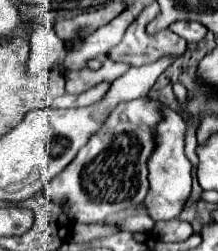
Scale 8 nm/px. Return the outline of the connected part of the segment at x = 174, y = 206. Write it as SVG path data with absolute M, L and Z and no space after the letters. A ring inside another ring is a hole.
M165 107L163 125L157 127L157 149L153 151L153 157L149 159L151 189L143 201L149 217L155 223L177 219L191 193L191 179L185 179L185 175L191 173L191 163L185 159L185 153L183 153L183 145L185 145L183 133L185 133L185 123L181 121L181 117L177 117L177 111Z

